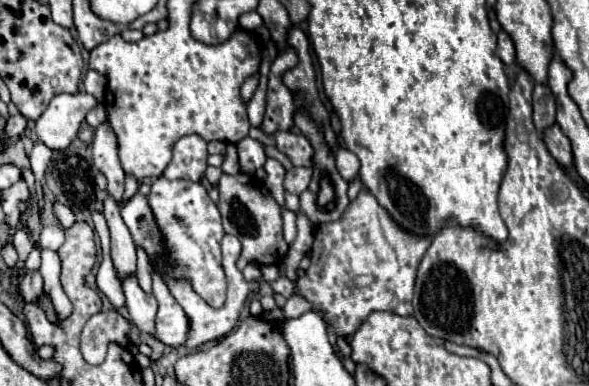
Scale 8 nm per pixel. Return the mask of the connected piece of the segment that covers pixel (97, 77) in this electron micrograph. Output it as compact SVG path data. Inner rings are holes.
M88 70L84 86L86 86L88 94L94 94L98 100L102 100L104 88L106 88L106 78L100 72L96 72L96 70Z

